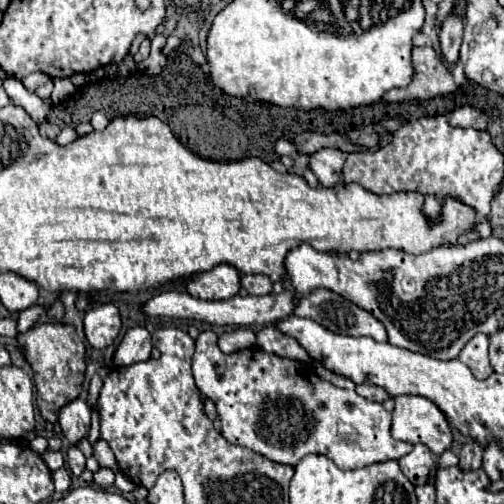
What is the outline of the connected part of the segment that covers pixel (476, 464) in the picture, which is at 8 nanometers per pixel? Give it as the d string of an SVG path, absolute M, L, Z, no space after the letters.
M474 440L464 444L458 458L460 458L460 464L458 464L460 470L464 470L464 472L466 470L478 470L482 466L482 448L480 448L480 444L474 442Z

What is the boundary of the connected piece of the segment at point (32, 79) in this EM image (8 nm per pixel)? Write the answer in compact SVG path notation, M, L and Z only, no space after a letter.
M34 72L34 74L30 74L30 76L26 76L24 80L22 80L22 84L26 86L26 90L30 90L30 92L36 92L44 82L48 82L50 80L50 76L46 76L46 74L42 74L42 72Z

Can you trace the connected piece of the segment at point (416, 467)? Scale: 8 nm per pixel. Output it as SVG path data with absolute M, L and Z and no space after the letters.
M414 444L412 452L398 460L400 468L404 470L404 476L414 484L426 484L430 470L436 464L436 454L432 454L424 444Z

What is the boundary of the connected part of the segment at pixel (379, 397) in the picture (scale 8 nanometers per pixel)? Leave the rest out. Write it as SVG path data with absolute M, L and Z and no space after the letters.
M360 384L360 386L356 386L356 392L360 394L360 396L364 396L364 398L368 398L368 400L372 400L372 402L384 402L384 400L388 400L388 398L392 398L384 388L380 388L380 386L366 386L366 384Z

